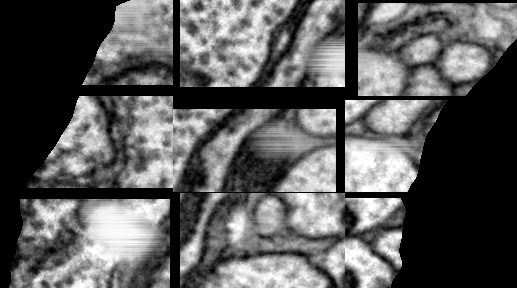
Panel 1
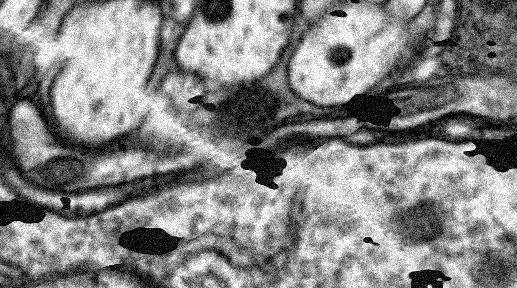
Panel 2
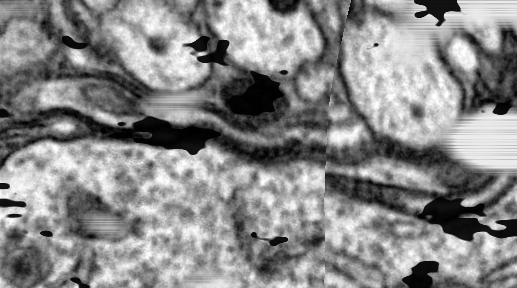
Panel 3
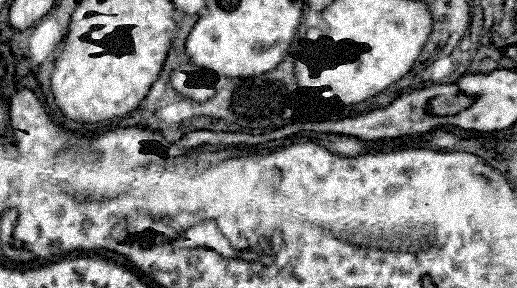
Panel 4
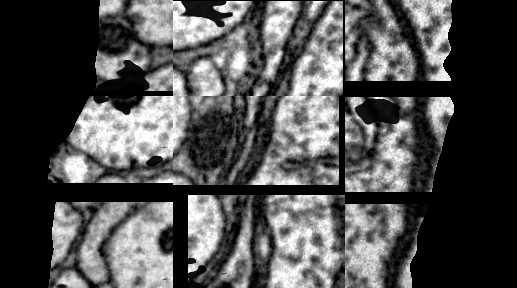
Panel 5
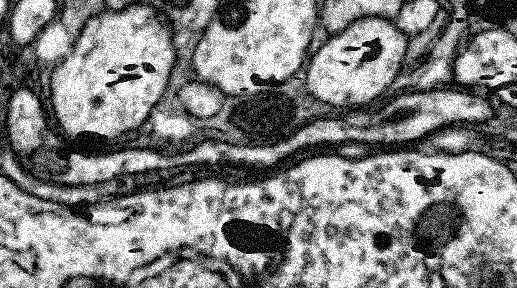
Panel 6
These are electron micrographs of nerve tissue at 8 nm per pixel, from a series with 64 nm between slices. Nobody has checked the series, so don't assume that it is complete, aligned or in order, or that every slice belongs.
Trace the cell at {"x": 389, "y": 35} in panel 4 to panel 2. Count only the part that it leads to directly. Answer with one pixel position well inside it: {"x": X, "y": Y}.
{"x": 355, "y": 45}

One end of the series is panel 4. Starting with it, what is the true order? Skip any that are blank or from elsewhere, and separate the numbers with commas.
4, 5, 2, 3, 6, 1

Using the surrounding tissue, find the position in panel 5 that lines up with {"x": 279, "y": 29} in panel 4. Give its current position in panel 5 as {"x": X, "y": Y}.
{"x": 146, "y": 148}

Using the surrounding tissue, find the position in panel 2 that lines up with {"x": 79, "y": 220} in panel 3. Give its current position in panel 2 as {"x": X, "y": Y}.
{"x": 441, "y": 222}

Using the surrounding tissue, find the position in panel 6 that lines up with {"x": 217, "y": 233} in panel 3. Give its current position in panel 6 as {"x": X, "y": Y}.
{"x": 300, "y": 246}

